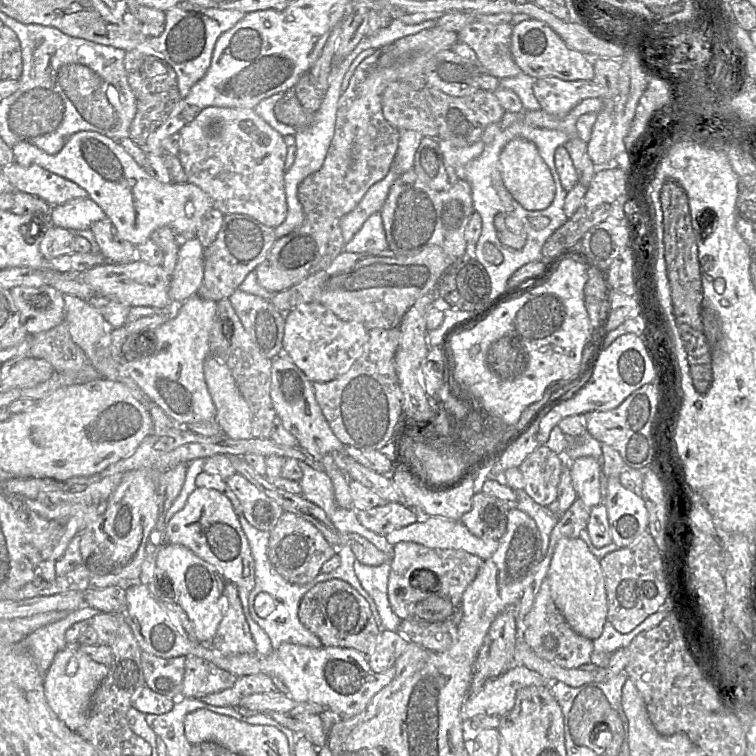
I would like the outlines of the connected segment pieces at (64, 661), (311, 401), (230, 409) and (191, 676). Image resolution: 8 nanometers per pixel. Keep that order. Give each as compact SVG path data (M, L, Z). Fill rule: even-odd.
M76 645L56 653L44 674L44 690L50 707L70 730L77 732L86 723L92 695L108 672L109 666L95 662Z
M289 357L274 358L272 360L270 395L276 415L281 419L283 427L315 459L320 461L324 455L331 455L334 451L344 451L344 444L331 430L316 401L313 383Z
M212 356L204 361L204 378L215 405L215 419L224 434L234 439L253 438L251 411L230 369Z
M188 656L181 697L200 699L205 695L229 689L233 687L237 677L204 658Z

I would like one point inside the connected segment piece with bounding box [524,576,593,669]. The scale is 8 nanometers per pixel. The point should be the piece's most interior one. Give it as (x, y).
(547, 633)

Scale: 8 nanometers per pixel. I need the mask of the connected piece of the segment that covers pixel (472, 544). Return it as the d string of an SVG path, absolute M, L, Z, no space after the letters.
M419 516L415 523L394 530L385 538L392 545L409 541L428 548L462 549L483 560L487 560L496 552L499 542L499 540L479 538L473 535L460 520L442 516Z

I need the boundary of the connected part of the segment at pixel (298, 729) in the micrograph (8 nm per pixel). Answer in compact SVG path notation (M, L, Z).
M266 712L269 717L296 734L305 736L317 748L327 745L327 733L324 731L323 721L318 714L290 715L280 712Z

